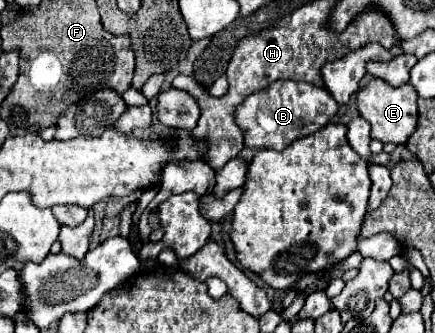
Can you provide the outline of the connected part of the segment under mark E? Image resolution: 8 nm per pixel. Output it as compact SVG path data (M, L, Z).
M373 78L357 92L357 110L371 124L371 138L381 140L383 144L405 144L411 132L417 128L417 90L411 84L393 88L385 80Z

